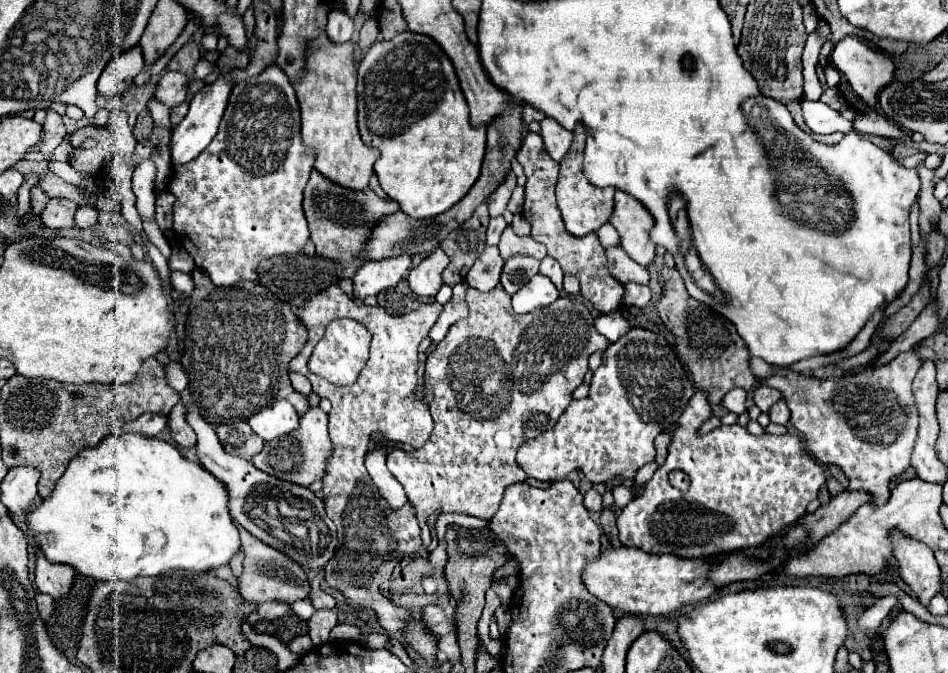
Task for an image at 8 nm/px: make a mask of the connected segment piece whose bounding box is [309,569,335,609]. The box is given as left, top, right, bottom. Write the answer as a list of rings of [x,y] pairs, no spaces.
[[[321,569],[317,577],[311,581],[311,593],[309,593],[309,599],[313,603],[315,609],[333,609],[335,607],[335,601],[331,595],[327,595],[325,591],[321,591],[320,584],[324,580],[325,571]]]

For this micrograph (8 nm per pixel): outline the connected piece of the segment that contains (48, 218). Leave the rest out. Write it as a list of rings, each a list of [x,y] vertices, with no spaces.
[[[51,199],[41,215],[43,223],[49,225],[51,229],[69,229],[75,225],[73,215],[75,215],[77,205],[67,199]]]

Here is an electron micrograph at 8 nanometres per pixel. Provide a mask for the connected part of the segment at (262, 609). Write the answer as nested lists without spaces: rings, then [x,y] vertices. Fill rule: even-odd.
[[[269,601],[269,603],[259,605],[259,615],[261,615],[261,619],[267,619],[267,621],[285,615],[287,611],[289,611],[289,607],[285,603],[273,603],[273,601]]]

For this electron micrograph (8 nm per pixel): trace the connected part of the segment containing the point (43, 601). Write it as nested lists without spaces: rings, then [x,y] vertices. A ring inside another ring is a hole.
[[[37,593],[35,601],[37,601],[37,607],[39,607],[39,617],[41,617],[43,621],[47,621],[47,619],[53,615],[53,599],[51,599],[49,595]]]

